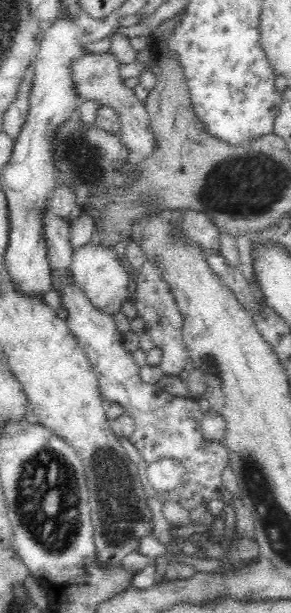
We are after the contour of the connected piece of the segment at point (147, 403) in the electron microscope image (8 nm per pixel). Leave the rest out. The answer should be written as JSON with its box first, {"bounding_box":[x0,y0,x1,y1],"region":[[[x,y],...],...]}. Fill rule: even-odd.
{"bounding_box":[53,266,229,509],"region":[[[71,266],[54,269],[53,279],[55,291],[60,297],[59,308],[66,312],[63,320],[90,361],[103,400],[107,405],[116,403],[123,406],[125,413],[135,419],[136,431],[130,442],[140,454],[139,476],[146,493],[158,501],[168,497],[176,499],[185,509],[195,507],[196,504],[205,504],[205,500],[210,497],[221,497],[221,492],[225,490],[221,478],[223,469],[229,466],[228,450],[221,442],[204,437],[201,430],[204,415],[198,404],[190,397],[171,396],[155,384],[141,381],[140,367],[124,347],[123,340],[120,340],[122,332],[116,328],[112,316],[106,316],[92,306],[80,285],[76,283]],[[161,458],[176,460],[184,468],[180,484],[174,487],[172,492],[159,491],[147,477],[148,466],[159,462]]]}

